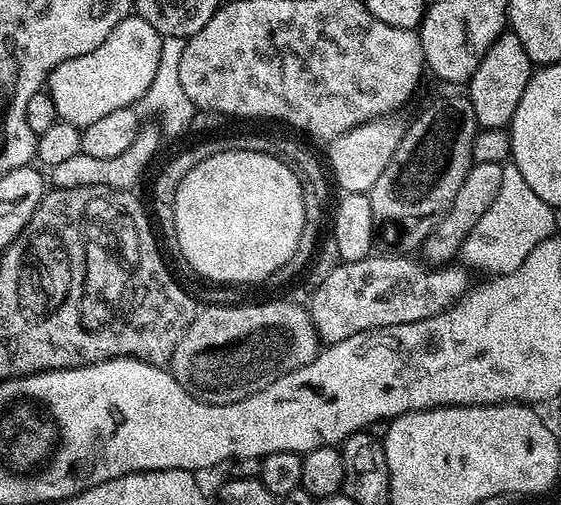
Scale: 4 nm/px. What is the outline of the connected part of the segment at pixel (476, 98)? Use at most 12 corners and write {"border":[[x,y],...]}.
{"border":[[512,29],[467,84],[478,128],[508,128],[535,64]]}

